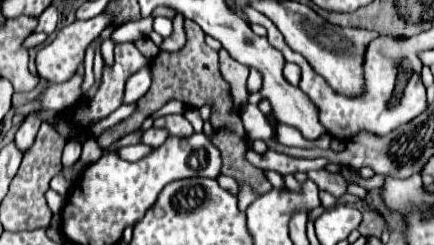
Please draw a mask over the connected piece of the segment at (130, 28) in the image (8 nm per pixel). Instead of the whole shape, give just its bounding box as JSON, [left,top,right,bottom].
[111,16,154,44]

